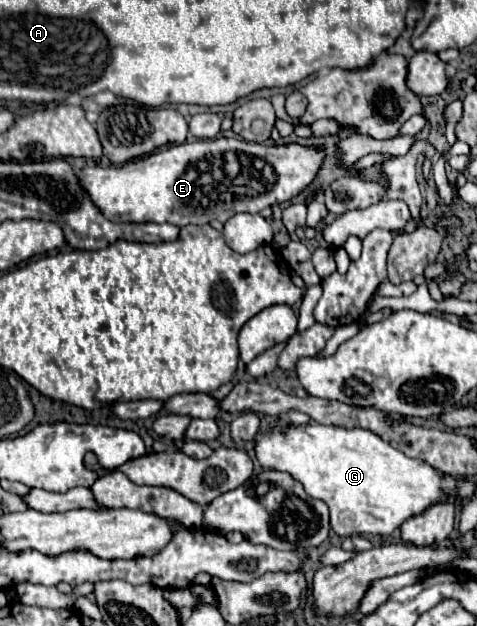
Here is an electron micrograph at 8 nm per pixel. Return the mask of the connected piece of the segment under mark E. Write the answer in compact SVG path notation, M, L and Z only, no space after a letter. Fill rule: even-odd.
M217 137L171 145L125 165L83 167L77 177L93 205L113 223L153 221L185 227L213 219L225 223L235 213L259 213L275 203L285 203L315 181L323 159L321 147L263 145Z

